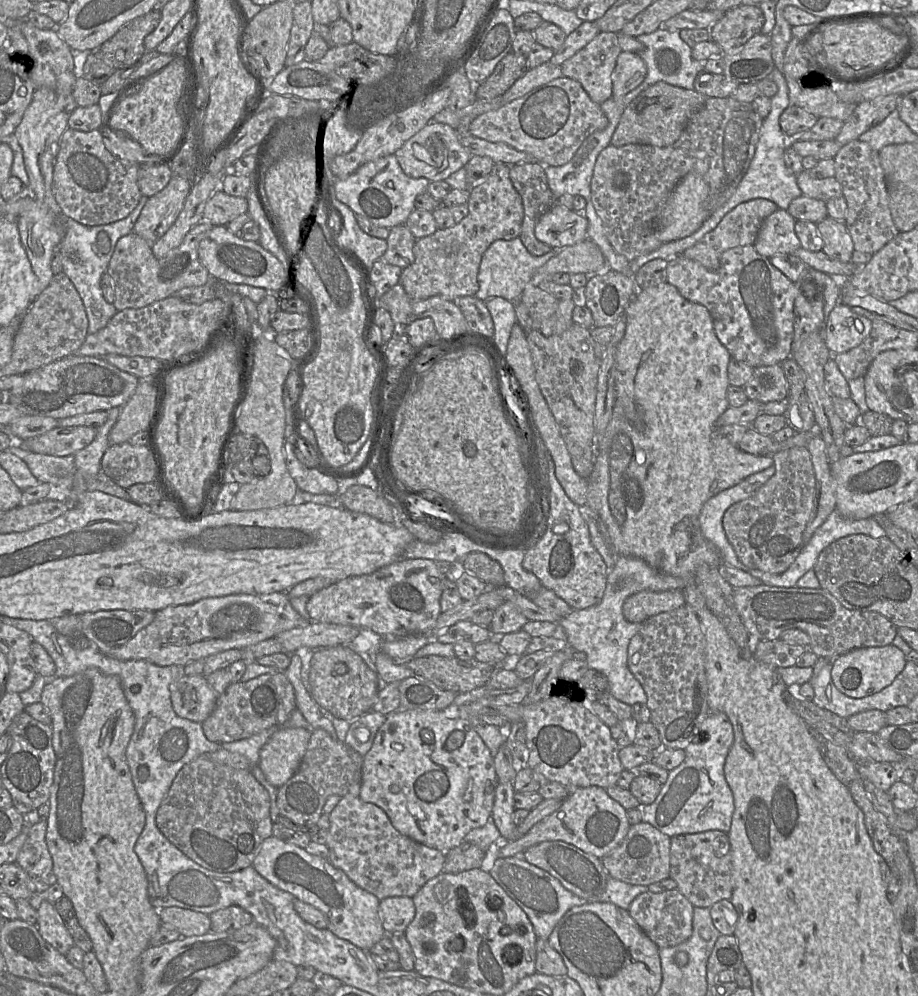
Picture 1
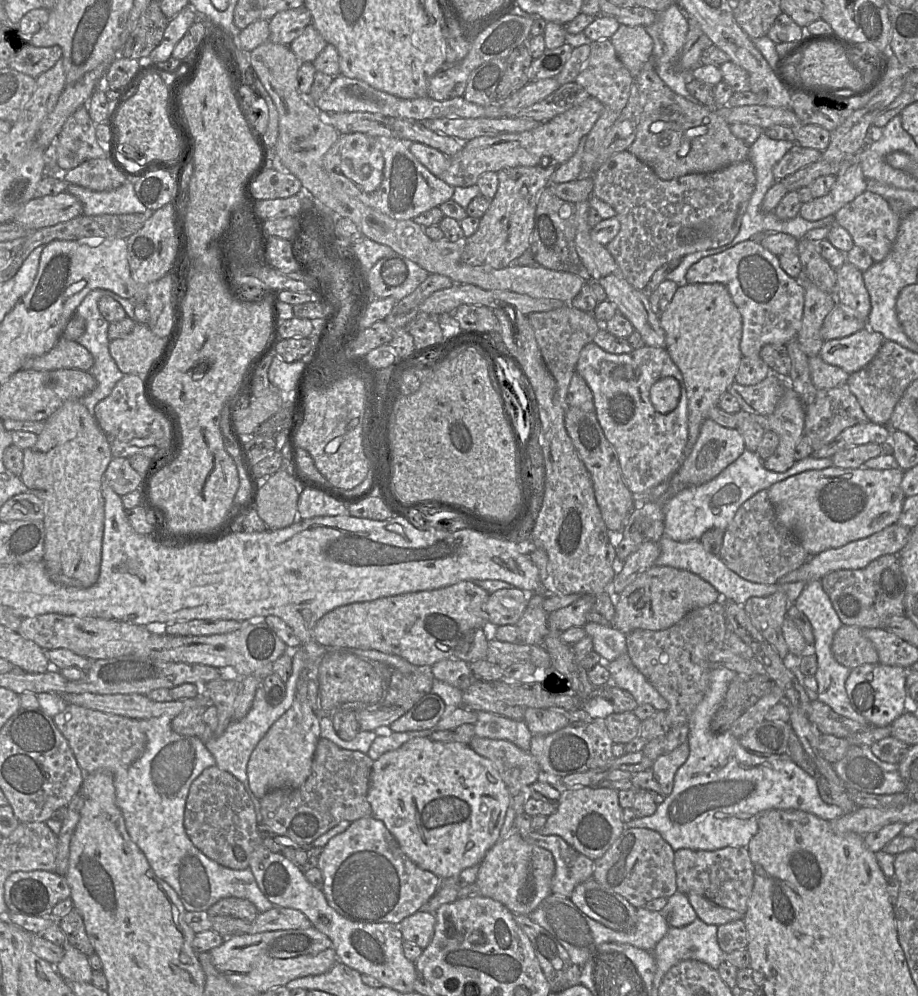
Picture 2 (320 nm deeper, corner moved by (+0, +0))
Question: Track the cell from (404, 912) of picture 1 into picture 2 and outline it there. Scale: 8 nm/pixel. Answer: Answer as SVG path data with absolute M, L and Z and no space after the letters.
M419 910L399 923L403 940L425 949L431 942L435 928L435 914Z

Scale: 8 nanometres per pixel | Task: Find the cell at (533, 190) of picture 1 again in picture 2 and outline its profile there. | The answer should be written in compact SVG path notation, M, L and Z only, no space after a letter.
M550 185L540 192L537 200L529 250L535 262L544 268L575 274L586 283L591 281L591 276L575 249L574 204L558 198L551 191Z

